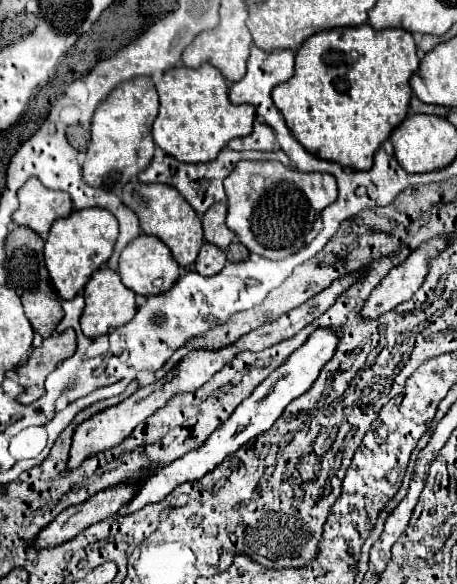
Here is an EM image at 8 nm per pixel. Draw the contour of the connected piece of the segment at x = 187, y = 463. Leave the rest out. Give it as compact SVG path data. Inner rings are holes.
M315 330L307 338L307 342L299 350L295 350L283 362L283 366L279 366L275 372L271 372L253 390L253 394L247 400L243 400L235 408L235 412L199 448L191 450L189 454L185 454L183 458L179 458L177 462L167 464L163 470L159 470L159 474L153 474L143 484L139 484L139 490L135 490L135 498L131 498L131 502L127 502L127 506L125 506L125 516L141 510L147 504L161 502L175 486L179 486L183 482L191 482L191 480L203 478L215 466L219 466L229 454L235 454L243 444L247 444L249 440L257 438L259 434L265 434L275 424L275 420L281 416L281 412L285 410L285 406L289 402L293 402L295 398L299 398L301 394L305 394L313 386L313 382L317 380L321 368L331 360L335 348L337 348L337 336L335 336L333 330Z

